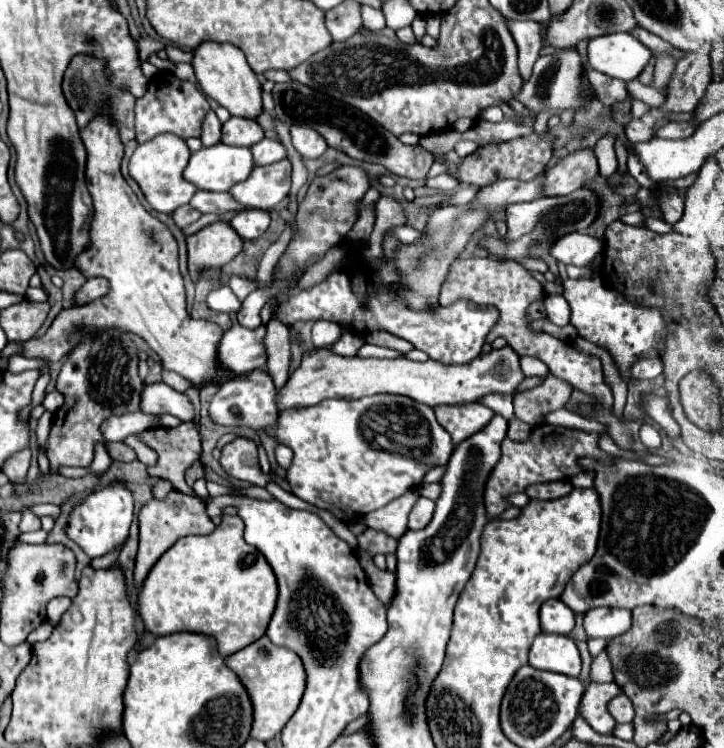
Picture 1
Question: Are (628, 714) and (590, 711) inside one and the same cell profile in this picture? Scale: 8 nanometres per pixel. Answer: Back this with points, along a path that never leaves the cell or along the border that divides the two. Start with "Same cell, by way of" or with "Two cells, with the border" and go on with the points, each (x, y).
Two cells, with the border (616, 723), (616, 721), (612, 718), (612, 715), (609, 713), (608, 706), (609, 703), (616, 696), (621, 696), (622, 694), (624, 694)

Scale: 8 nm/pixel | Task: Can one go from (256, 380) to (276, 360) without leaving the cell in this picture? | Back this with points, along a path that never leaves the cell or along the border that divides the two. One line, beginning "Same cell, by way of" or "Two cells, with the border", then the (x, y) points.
Two cells, with the border (266, 370), (268, 370), (268, 372), (271, 374), (275, 387), (278, 390)

